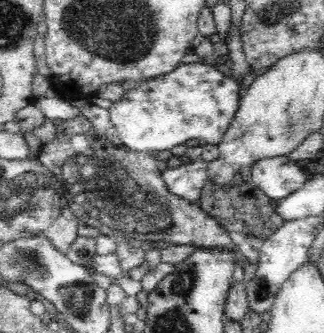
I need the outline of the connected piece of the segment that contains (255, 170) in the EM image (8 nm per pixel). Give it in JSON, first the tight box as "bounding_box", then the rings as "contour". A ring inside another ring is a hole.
{"bounding_box":[249,155,307,202],"contour":[[[285,155],[278,159],[272,156],[261,156],[250,164],[249,181],[274,202],[285,199],[307,180],[307,175],[297,162]]]}

